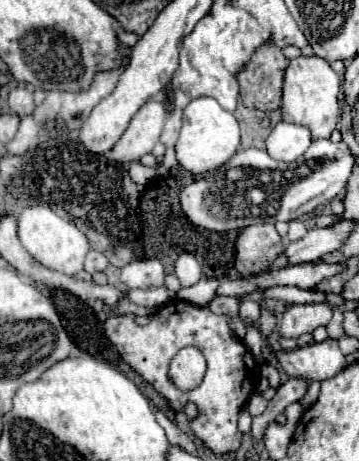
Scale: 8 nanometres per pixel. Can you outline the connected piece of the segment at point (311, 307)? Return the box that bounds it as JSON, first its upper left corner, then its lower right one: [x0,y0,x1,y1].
[279,304,331,338]

